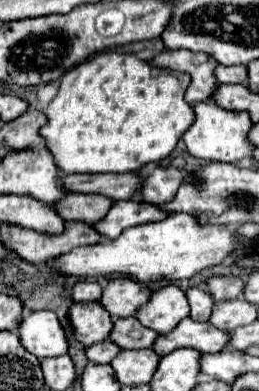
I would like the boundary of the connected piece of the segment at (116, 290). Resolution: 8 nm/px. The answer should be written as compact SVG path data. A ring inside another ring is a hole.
M114 277L102 291L100 303L114 317L130 317L136 309L146 303L150 297L150 289L128 277Z

